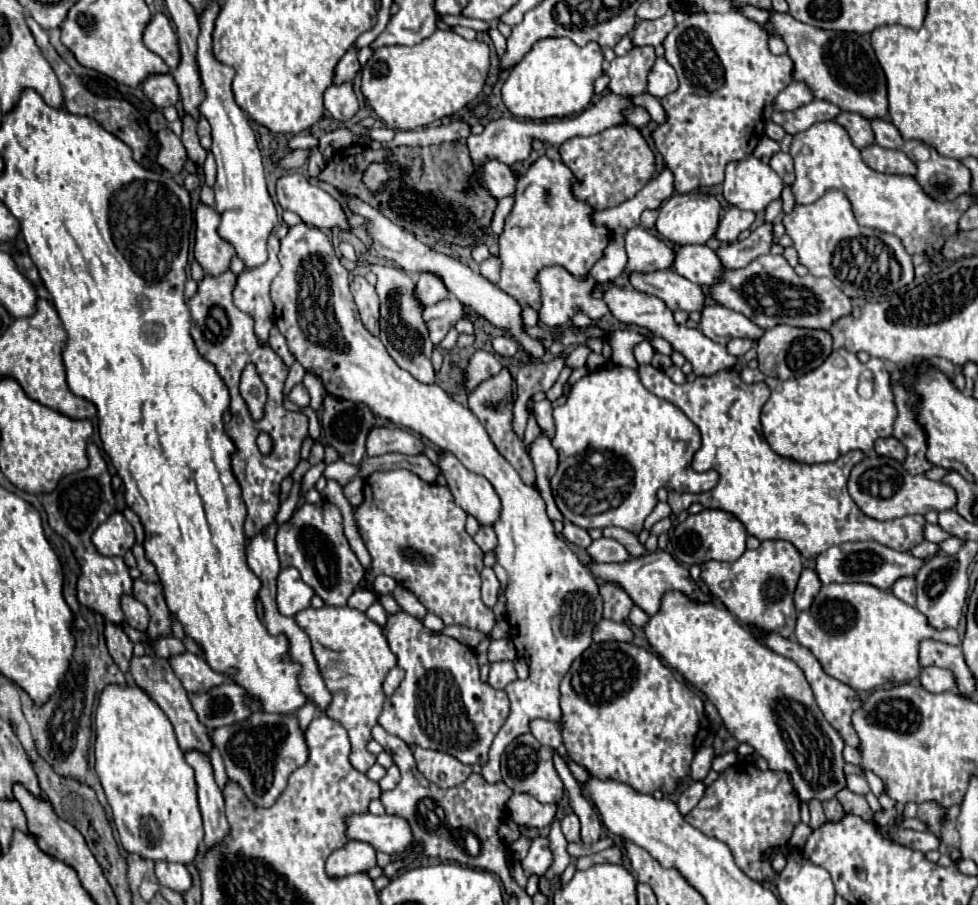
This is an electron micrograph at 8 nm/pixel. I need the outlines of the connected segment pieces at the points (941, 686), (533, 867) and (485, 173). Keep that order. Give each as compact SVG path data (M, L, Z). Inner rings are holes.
M938 666L924 668L920 682L928 692L934 692L934 694L946 692L946 690L956 692L956 678L954 678L952 670L946 670L946 668L938 668Z
M536 838L528 850L528 856L522 860L526 876L544 876L552 864L552 854L548 848L548 838Z
M488 160L488 162L484 162L480 166L480 172L482 172L482 178L484 178L486 188L490 190L490 194L496 200L514 194L516 180L512 180L512 172L510 172L510 168L504 162Z

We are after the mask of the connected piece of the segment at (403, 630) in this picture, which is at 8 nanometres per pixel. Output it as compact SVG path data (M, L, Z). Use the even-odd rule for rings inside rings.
M400 610L388 614L384 626L388 646L398 658L398 666L406 672L396 692L386 698L378 724L408 746L422 746L454 754L462 764L486 764L488 750L510 714L510 700L504 690L494 690L480 680L476 652L458 640L438 634L424 626L420 618Z

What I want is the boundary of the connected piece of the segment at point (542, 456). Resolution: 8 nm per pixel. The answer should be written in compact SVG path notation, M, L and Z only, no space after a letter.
M542 434L534 444L530 444L530 456L532 456L534 468L536 468L536 490L540 492L540 496L546 502L548 518L564 522L562 512L558 510L552 490L550 490L550 478L554 476L554 470L558 466L558 452L550 444L550 440Z

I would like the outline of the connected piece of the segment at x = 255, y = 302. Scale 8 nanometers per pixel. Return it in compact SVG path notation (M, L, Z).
M272 234L268 238L268 262L262 264L260 268L244 270L238 276L238 284L234 288L234 306L242 310L244 314L252 316L254 330L260 344L266 344L268 332L274 326L274 320L272 320L274 308L272 308L272 300L268 292L270 292L272 280L280 272L278 250L280 250L280 240Z

